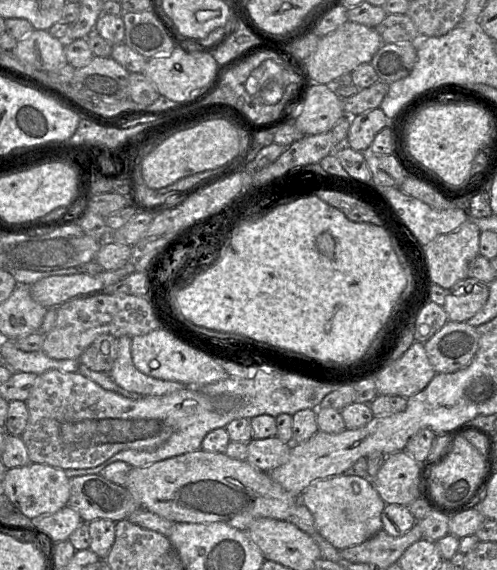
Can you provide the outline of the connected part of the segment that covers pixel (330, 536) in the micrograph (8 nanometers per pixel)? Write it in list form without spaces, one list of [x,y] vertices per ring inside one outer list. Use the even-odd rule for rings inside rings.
[[[340,474],[316,479],[302,492],[299,501],[313,515],[317,533],[339,551],[359,545],[383,530],[381,514],[386,504],[365,478]]]

